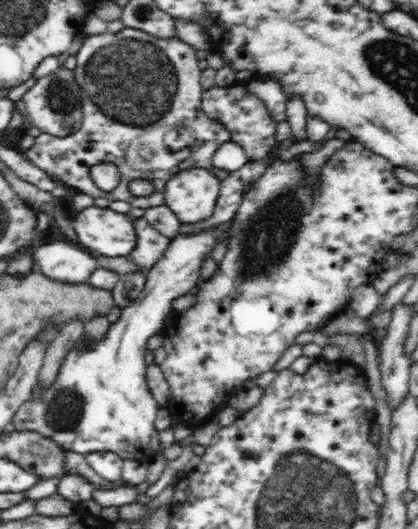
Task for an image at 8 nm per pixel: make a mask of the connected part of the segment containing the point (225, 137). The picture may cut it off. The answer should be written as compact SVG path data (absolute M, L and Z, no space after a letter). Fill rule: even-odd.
M125 27L118 33L100 33L100 35L87 35L81 33L85 37L79 52L75 55L77 66L73 70L74 78L81 87L81 103L82 103L82 121L78 131L66 137L56 137L47 133L40 133L35 137L34 144L26 150L24 155L40 169L44 170L52 179L58 183L74 189L79 193L86 193L96 199L97 197L105 197L109 201L126 201L131 207L138 209L148 209L150 207L158 207L164 205L164 187L168 183L170 177L174 177L176 173L180 173L182 169L190 169L190 167L203 167L211 171L220 181L226 179L229 172L236 171L244 167L251 159L246 155L246 151L237 143L230 141L232 136L226 130L224 124L208 117L201 106L201 71L198 68L198 60L196 60L196 50L189 44L182 42L178 37L171 39L160 39L154 37L145 31L130 29ZM184 126L196 135L196 139L200 141L200 147L191 153L191 156L184 161L178 163L178 167L173 170L158 170L141 174L136 170L131 170L126 164L124 153L130 142L136 142L136 139L145 131L156 129L158 127ZM96 163L114 163L119 169L121 178L118 187L112 191L104 191L100 189L94 180L90 177L89 171L92 165ZM138 177L149 179L154 187L154 191L146 197L138 197L130 192L128 183Z

